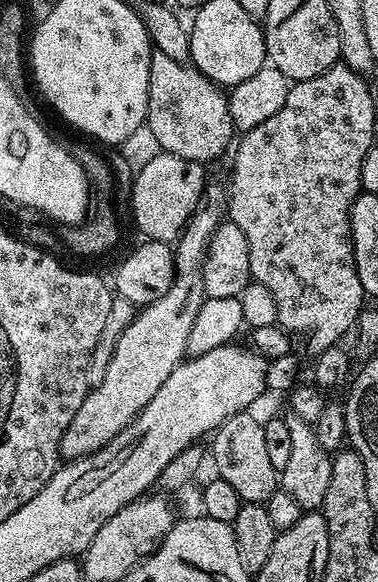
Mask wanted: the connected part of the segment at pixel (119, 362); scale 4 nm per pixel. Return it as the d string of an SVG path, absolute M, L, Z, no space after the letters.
M211 187L205 193L204 202L198 205L186 229L173 245L174 281L168 286L168 294L156 298L156 302L145 305L142 312L122 333L110 352L110 361L102 372L102 381L95 383L86 393L76 418L68 422L64 438L60 442L60 453L66 458L87 456L100 450L120 430L124 430L142 413L144 406L152 402L156 390L164 386L168 374L187 355L188 330L196 322L202 301L207 299L204 290L204 258L210 245L212 234L224 220L223 189Z

